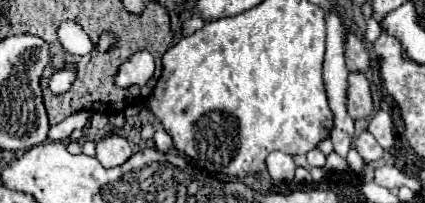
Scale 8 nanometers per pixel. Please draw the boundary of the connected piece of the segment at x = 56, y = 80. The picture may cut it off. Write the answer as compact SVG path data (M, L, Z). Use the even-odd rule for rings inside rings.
M64 66L62 70L58 70L58 72L54 72L52 76L50 76L50 90L54 92L54 94L62 94L62 92L66 92L68 88L70 88L70 84L72 84L72 80L76 78L76 72L74 72L74 66Z

